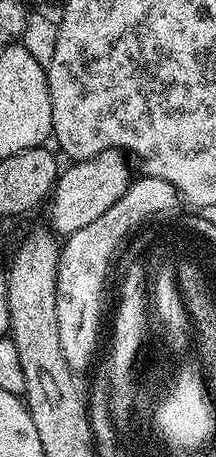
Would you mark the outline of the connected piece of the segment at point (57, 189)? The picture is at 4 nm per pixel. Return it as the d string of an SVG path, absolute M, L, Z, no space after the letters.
M105 150L88 160L70 164L67 170L65 167L54 183L52 201L49 203L49 229L55 235L68 236L87 224L92 224L92 220L99 216L104 216L104 212L108 212L108 208L112 208L112 204L116 204L116 200L124 196L131 184L132 173L130 174L130 166L126 161L128 158L123 151Z

